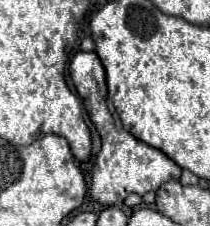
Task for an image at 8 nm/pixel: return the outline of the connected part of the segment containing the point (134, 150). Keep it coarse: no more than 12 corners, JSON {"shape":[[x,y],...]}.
{"shape":[[97,53],[73,85],[101,135],[91,197],[117,205],[181,177],[163,151],[121,127]]}

